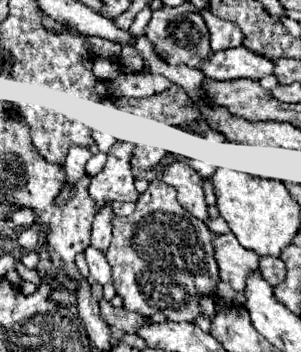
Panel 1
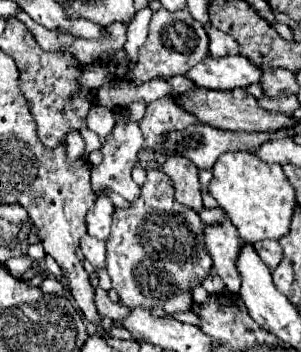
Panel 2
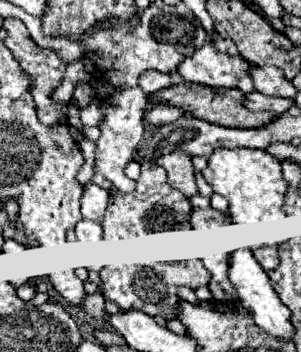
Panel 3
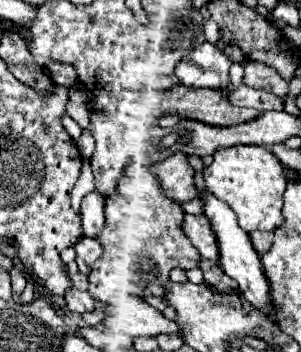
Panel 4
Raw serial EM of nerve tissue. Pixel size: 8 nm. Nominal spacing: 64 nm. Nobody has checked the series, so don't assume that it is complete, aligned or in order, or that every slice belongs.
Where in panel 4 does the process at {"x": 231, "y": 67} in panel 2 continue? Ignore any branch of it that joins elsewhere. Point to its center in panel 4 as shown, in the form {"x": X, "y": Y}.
{"x": 206, "y": 68}

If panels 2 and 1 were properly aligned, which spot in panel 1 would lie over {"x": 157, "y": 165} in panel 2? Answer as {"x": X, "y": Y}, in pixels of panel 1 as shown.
{"x": 156, "y": 174}

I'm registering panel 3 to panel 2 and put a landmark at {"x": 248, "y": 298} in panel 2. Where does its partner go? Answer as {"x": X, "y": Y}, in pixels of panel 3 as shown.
{"x": 249, "y": 303}

